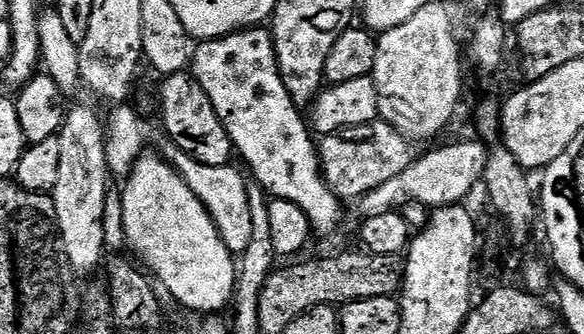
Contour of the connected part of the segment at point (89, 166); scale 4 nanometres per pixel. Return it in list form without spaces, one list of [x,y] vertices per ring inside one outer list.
[[[72,108],[67,114],[61,132],[58,134],[61,143],[61,171],[57,174],[57,187],[53,190],[57,207],[57,223],[59,224],[59,240],[63,254],[76,274],[91,273],[104,260],[105,246],[102,237],[102,216],[105,205],[109,202],[107,195],[107,131],[104,118],[99,118],[91,109]]]

